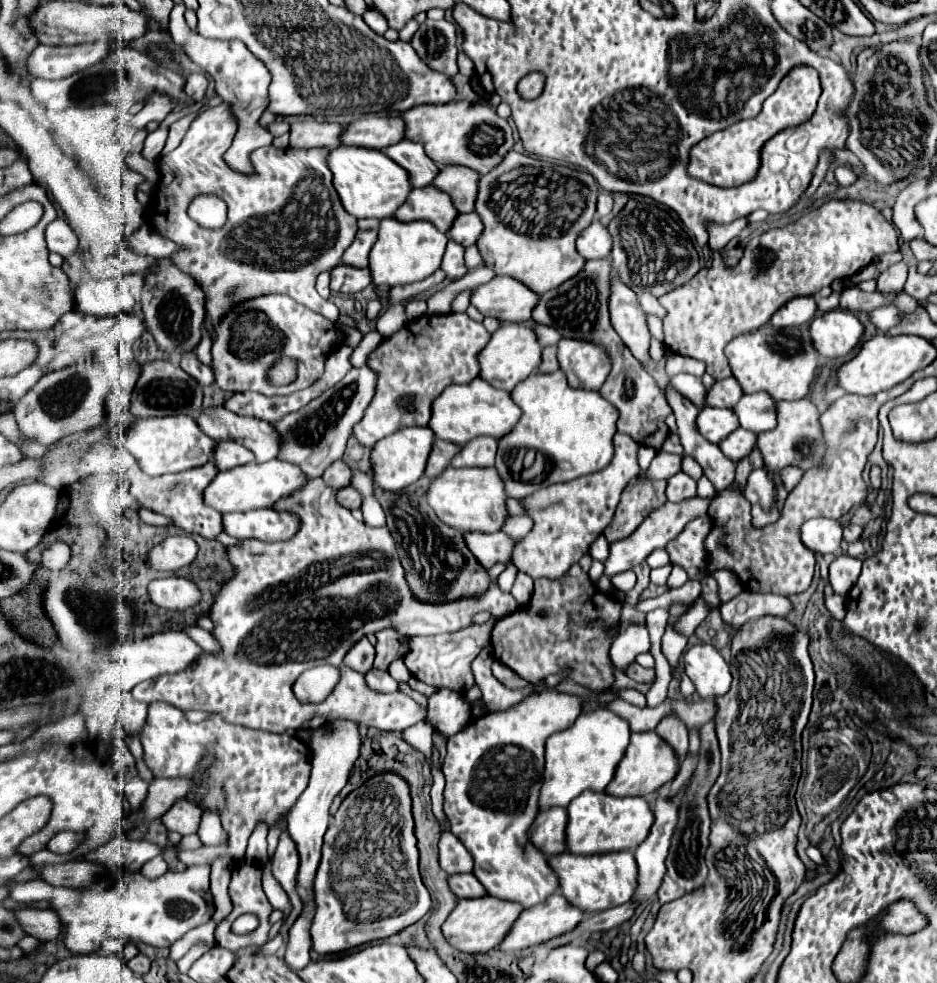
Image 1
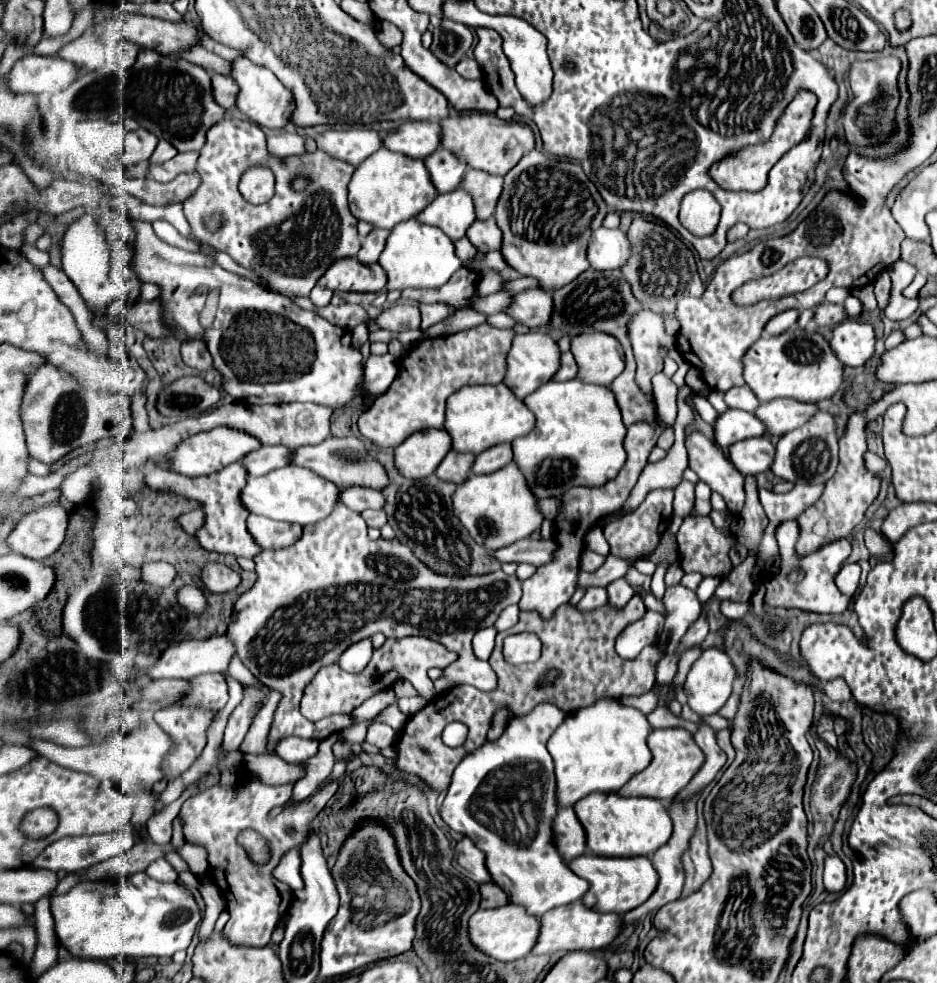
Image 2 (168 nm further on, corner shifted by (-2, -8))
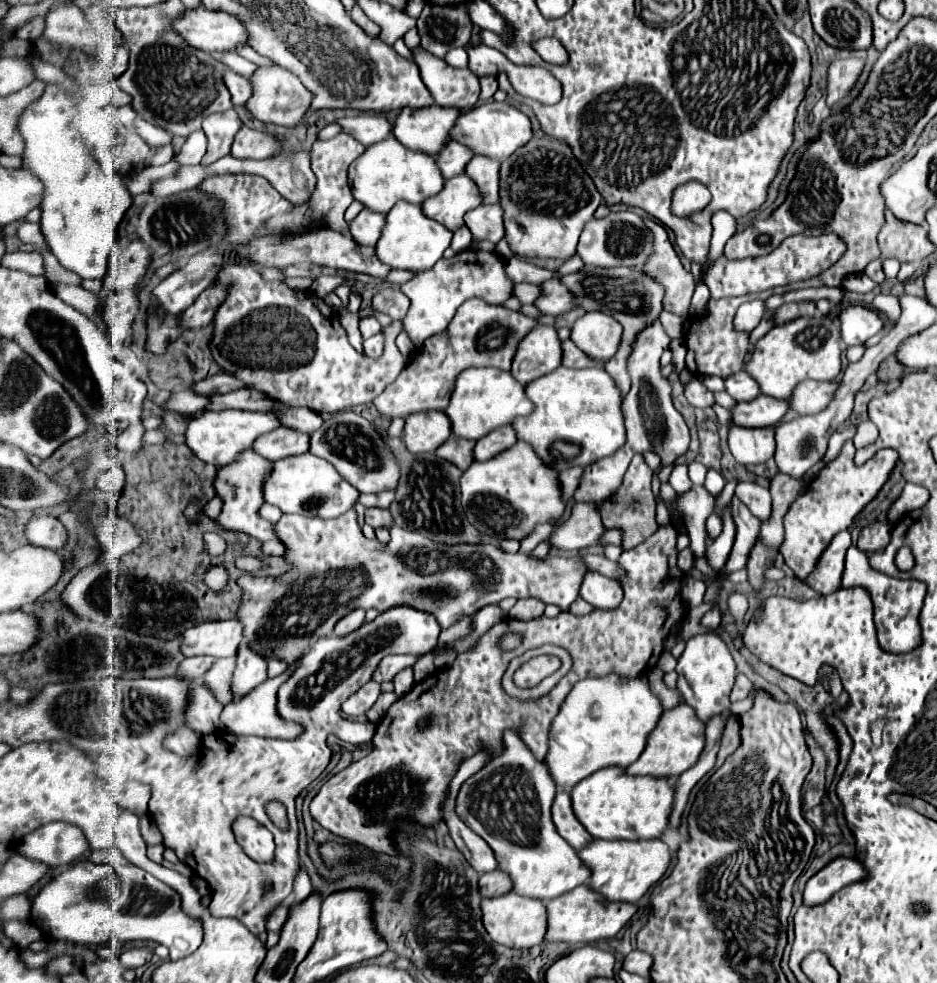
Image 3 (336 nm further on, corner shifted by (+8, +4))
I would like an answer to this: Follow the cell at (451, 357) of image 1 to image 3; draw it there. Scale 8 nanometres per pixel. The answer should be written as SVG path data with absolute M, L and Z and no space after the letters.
M480 298L464 302L456 310L450 326L444 332L430 336L424 342L424 348L414 352L414 358L404 366L400 376L390 386L386 386L386 390L378 398L374 398L376 410L388 420L408 418L414 412L446 410L450 394L454 390L454 380L462 370L472 366L510 370L518 342L524 338L524 334L530 332L530 326L534 324L536 322L532 318L522 316L520 312L490 306Z

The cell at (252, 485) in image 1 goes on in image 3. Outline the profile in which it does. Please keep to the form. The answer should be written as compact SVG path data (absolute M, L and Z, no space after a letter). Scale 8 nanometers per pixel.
M306 452L288 456L272 464L270 476L264 480L264 500L288 514L306 514L320 518L336 518L356 504L358 490L354 490L342 476L330 466L330 462Z

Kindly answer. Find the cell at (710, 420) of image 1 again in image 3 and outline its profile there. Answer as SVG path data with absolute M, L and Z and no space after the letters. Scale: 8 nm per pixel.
M760 394L750 402L736 402L728 410L732 414L732 424L736 426L772 426L780 422L788 408L786 400L776 400Z

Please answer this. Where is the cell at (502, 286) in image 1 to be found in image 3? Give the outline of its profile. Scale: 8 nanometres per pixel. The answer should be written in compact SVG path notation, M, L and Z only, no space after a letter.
M546 280L544 284L540 284L540 288L542 288L542 294L536 298L534 306L542 314L556 316L574 306L574 298L570 298L570 292L566 290L566 286L562 286L560 280Z

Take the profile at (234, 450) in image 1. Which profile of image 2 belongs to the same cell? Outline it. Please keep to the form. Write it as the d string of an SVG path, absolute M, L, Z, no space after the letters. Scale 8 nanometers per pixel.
M262 446L244 456L242 464L246 466L250 476L264 476L276 468L284 468L292 462L294 448L286 446Z

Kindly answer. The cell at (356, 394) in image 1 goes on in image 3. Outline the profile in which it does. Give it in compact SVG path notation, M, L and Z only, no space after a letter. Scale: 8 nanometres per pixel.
M376 334L368 340L364 340L364 354L370 358L380 358L384 352L384 338L382 334Z

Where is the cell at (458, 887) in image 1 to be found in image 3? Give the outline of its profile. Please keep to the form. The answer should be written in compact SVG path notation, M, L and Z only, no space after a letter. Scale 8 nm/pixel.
M500 870L482 874L478 886L480 886L480 894L482 894L484 898L502 896L502 894L506 894L506 892L512 890L512 882L510 882L510 878L506 878L506 874L502 874Z

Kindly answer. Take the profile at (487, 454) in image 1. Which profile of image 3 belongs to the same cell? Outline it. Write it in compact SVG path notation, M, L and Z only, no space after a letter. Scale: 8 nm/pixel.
M502 426L502 428L486 434L484 438L480 438L476 442L476 446L474 446L474 458L478 462L490 460L496 454L500 454L502 450L510 448L514 442L516 442L516 434L514 434L512 426Z

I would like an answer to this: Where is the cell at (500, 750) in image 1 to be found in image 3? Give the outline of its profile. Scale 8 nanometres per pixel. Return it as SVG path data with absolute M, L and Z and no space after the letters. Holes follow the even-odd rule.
M506 730L502 744L504 750L496 758L490 758L482 770L460 786L456 796L456 814L468 828L488 842L496 856L498 870L510 876L516 894L536 900L562 896L584 884L590 878L590 870L554 828L550 806L556 796L556 784L548 774L548 768L534 757L518 730ZM518 842L528 842L528 846Z

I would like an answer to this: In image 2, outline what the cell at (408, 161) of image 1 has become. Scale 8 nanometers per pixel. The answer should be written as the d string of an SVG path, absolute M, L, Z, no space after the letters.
M436 150L432 156L424 160L424 164L428 166L428 172L438 192L452 192L464 180L466 162L458 160L450 150Z

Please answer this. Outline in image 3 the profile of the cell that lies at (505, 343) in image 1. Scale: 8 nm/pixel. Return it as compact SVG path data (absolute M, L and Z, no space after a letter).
M538 324L520 340L512 360L512 376L526 386L528 382L556 370L562 358L560 352L562 348L556 328Z

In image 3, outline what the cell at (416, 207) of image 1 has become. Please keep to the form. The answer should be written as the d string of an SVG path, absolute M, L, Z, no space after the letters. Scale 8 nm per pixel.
M458 174L456 178L446 180L444 188L434 194L434 198L422 202L422 212L448 230L458 230L458 226L464 224L462 216L476 206L480 206L476 184L466 174Z

